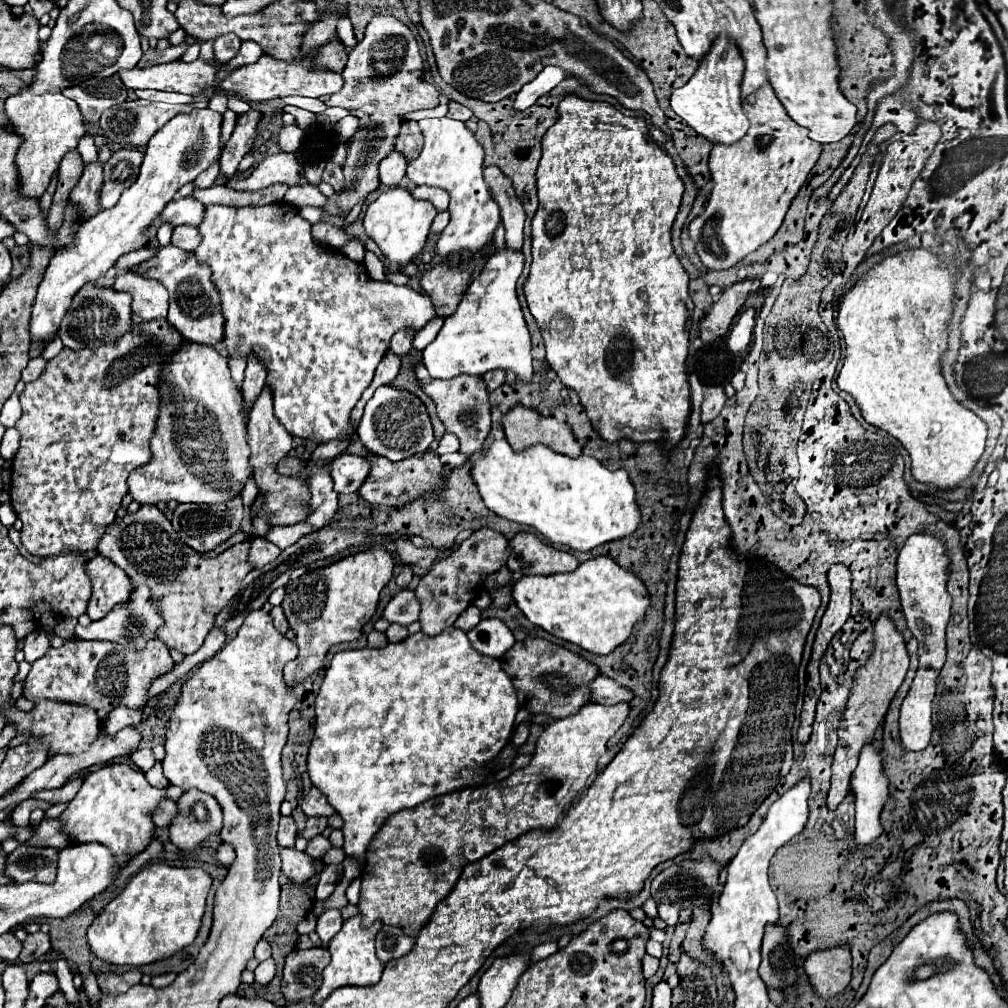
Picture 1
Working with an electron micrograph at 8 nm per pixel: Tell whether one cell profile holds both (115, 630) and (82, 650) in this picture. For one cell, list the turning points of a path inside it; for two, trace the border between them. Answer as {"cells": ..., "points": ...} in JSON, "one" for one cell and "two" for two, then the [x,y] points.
{"cells":"two","points":[[76,638],[112,641],[122,646],[130,646],[132,650],[143,650],[149,641],[154,641],[157,638]]}

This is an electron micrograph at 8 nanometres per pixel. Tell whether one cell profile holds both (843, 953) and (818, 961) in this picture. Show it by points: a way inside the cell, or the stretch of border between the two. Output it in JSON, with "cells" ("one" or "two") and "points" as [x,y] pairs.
{"cells":"one","points":[[830,956]]}

